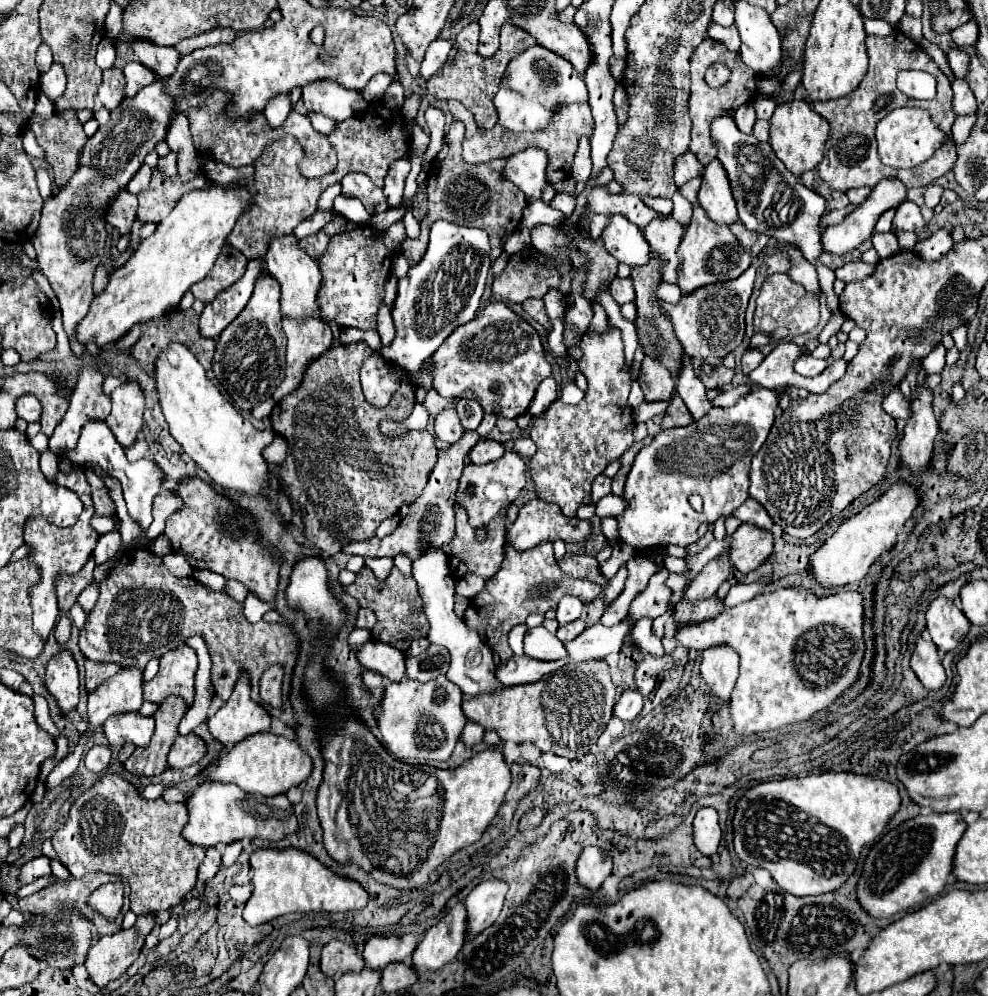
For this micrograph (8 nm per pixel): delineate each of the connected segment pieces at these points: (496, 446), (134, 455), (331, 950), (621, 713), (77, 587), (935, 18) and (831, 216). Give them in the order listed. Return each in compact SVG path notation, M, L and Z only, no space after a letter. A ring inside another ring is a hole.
M480 439L468 453L468 461L474 465L482 465L482 463L490 463L496 461L504 455L504 447L498 441L490 441L490 439Z
M140 435L140 437L134 441L134 445L126 447L124 451L126 451L126 457L128 457L128 461L138 461L138 459L142 459L142 457L144 457L146 449L148 449L148 443L146 443L146 441L144 441L144 437Z
M330 941L322 949L320 967L326 975L338 977L340 973L346 973L346 971L362 971L364 961L354 945L348 945L342 941Z
M626 689L616 705L614 705L614 715L626 723L630 723L642 709L642 695L636 689Z
M90 557L84 569L80 569L76 575L58 575L56 581L56 597L58 597L58 609L68 611L72 603L76 603L78 595L82 593L84 587L90 585L92 573L94 573L94 559Z
M966 7L964 11L956 9L956 11L948 11L948 13L936 13L930 17L930 25L932 25L934 33L948 33L948 31L964 25L970 19L972 19L972 13Z
M848 205L848 207L844 207L844 209L840 209L840 211L832 211L832 213L826 213L824 217L822 217L822 227L828 227L828 225L836 225L836 223L840 223L850 211L852 211L854 207L852 205Z

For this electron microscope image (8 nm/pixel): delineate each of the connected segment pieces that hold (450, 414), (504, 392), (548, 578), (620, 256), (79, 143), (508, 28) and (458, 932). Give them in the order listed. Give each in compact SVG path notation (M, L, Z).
M444 409L434 417L434 435L444 443L456 443L462 437L462 425L456 409Z
M488 303L478 311L476 319L454 329L430 357L430 363L432 389L438 395L462 397L466 391L474 391L486 413L500 413L504 419L526 413L536 387L552 373L534 327L504 303Z
M544 541L542 545L536 545L534 549L528 551L516 551L510 547L506 549L502 569L492 579L486 581L484 591L466 609L464 621L482 635L482 641L486 641L486 645L492 647L502 661L508 661L512 651L506 639L508 631L514 625L524 623L526 617L532 613L546 613L548 609L554 609L564 595L574 595L582 603L588 603L600 597L600 593L602 593L600 585L594 585L592 581L586 579L566 577L566 573L560 571L554 559L552 543Z
M612 215L608 227L602 233L606 251L614 255L620 263L640 267L652 257L650 245L642 237L642 231L622 215Z
M70 109L54 111L54 115L50 119L40 119L38 115L30 115L30 117L24 117L24 121L26 121L26 127L34 133L36 141L48 153L48 163L54 169L56 187L64 187L70 181L70 177L74 175L74 171L80 163L80 151L88 141L84 129L82 129L82 123L76 117L76 111L70 111Z
M470 23L458 33L458 39L448 55L448 61L436 75L432 75L426 81L426 87L438 99L458 99L468 111L472 111L472 115L480 127L492 129L498 123L498 115L496 115L492 99L494 99L494 93L498 93L498 85L508 67L508 61L512 61L524 49L536 45L536 39L530 33L526 33L524 29L506 23L506 25L502 25L500 49L494 57L490 57L490 59L480 57L476 51L476 45L478 45L478 23Z
M458 901L444 919L430 927L416 951L412 953L412 965L416 971L436 971L454 961L466 941L466 907Z

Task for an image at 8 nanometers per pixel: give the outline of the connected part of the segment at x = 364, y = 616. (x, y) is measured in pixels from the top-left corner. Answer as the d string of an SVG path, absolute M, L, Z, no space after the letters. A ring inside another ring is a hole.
M360 609L358 617L354 621L354 627L358 627L358 629L370 629L370 625L374 625L374 621L376 621L376 617L370 613L370 609Z

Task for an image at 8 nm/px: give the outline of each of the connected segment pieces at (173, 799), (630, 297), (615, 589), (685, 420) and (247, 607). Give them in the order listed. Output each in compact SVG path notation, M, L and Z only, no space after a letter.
M166 787L164 793L162 793L162 799L164 799L166 803L184 803L186 795L188 795L186 791L180 791L180 789L176 789L176 787Z
M616 277L612 283L610 283L610 295L614 297L614 301L616 303L630 303L630 301L634 301L634 285L632 285L632 279L628 277L628 279L620 279L620 277Z
M620 567L618 573L616 573L616 575L606 583L606 587L604 587L604 603L606 603L606 605L610 605L610 603L622 593L624 581L626 581L626 567Z
M674 395L672 397L672 403L670 407L666 409L664 417L662 417L662 429L670 429L670 427L684 427L684 425L690 425L694 419L690 417L690 411L686 409L684 401Z
M248 593L248 597L244 599L244 615L246 615L252 623L258 623L258 621L264 617L264 613L274 611L274 609L276 609L274 603L264 603L262 599L254 597L254 593Z

